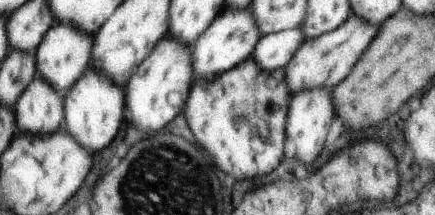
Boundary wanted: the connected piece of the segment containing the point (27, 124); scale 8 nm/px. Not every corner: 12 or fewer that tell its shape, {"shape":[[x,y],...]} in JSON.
{"shape":[[38,73],[19,97],[19,133],[47,136],[66,98]]}

